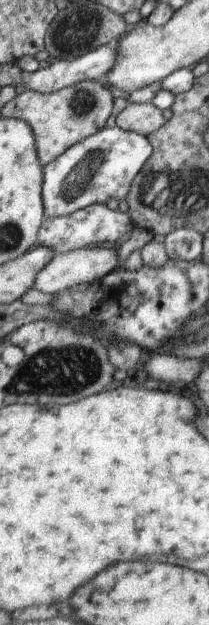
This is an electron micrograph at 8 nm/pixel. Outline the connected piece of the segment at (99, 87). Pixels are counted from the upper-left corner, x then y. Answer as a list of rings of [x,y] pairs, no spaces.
[[[82,81],[51,93],[24,91],[20,99],[20,106],[24,108],[17,115],[32,127],[38,158],[44,166],[56,160],[69,146],[103,129],[114,101],[115,91],[111,91],[109,86],[96,81]]]

